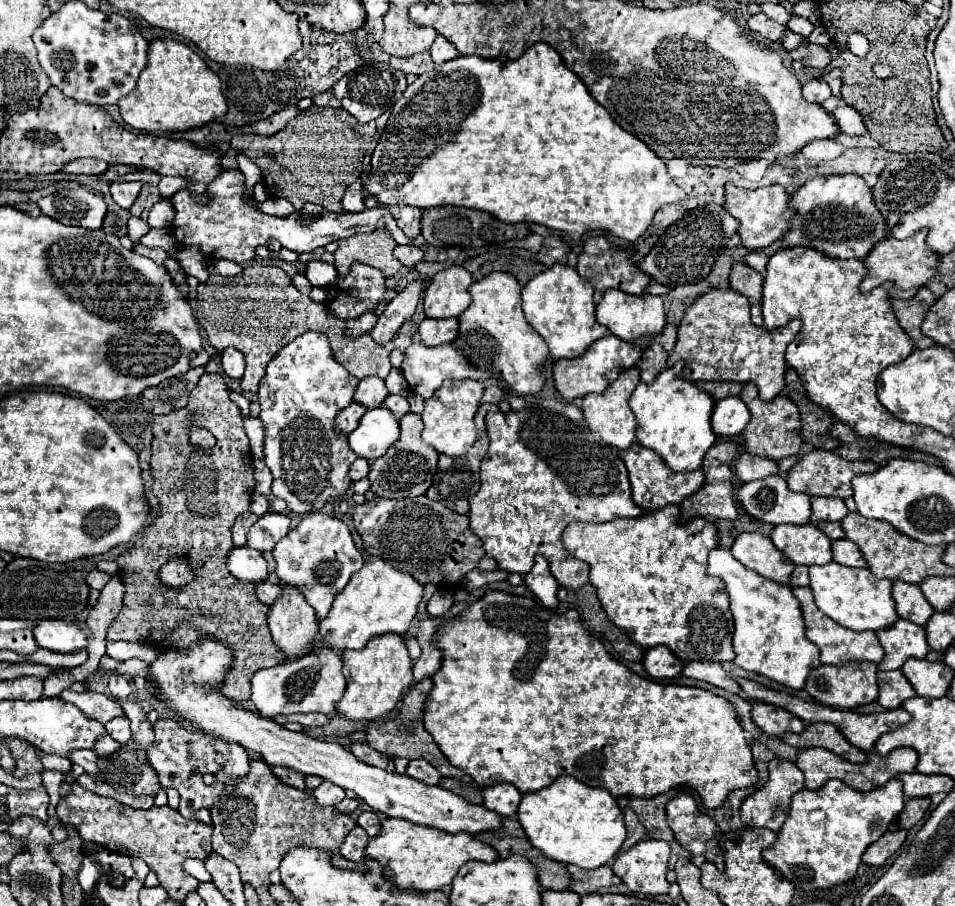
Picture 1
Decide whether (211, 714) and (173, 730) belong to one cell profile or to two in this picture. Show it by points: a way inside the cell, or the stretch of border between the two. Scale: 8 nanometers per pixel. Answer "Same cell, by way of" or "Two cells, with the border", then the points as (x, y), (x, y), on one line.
Two cells, with the border (196, 728), (201, 733), (206, 733), (227, 743), (236, 743), (247, 750)

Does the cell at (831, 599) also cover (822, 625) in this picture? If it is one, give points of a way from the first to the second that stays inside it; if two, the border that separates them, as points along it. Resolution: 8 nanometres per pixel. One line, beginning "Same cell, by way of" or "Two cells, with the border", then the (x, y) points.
Two cells, with the border (810, 586), (816, 600), (815, 605), (827, 617), (836, 621), (839, 625), (851, 629), (851, 631), (871, 630), (876, 632)

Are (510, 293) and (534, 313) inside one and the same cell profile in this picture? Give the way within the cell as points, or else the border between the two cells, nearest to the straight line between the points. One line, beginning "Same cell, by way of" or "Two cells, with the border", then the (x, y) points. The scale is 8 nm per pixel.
Two cells, with the border (522, 286), (522, 310), (525, 319), (527, 320), (527, 323), (529, 323), (529, 325), (545, 340), (545, 343), (549, 348), (550, 358)

